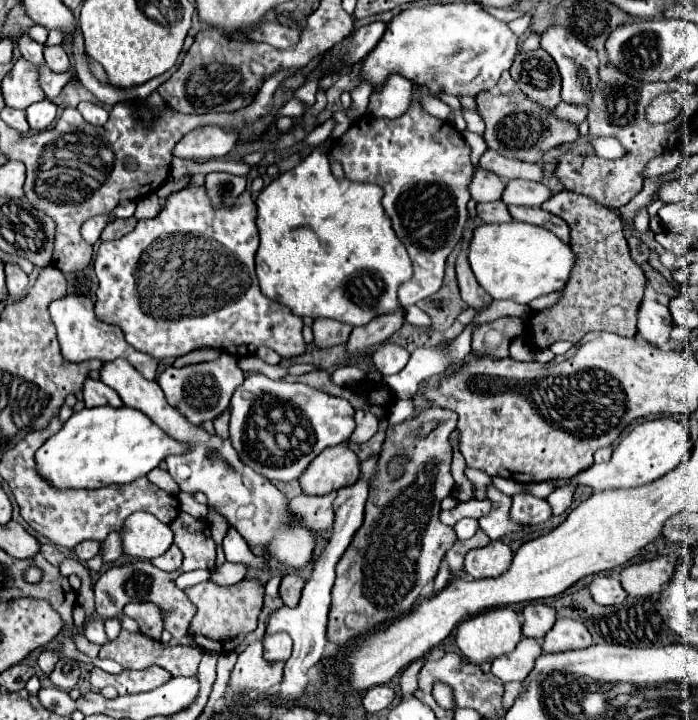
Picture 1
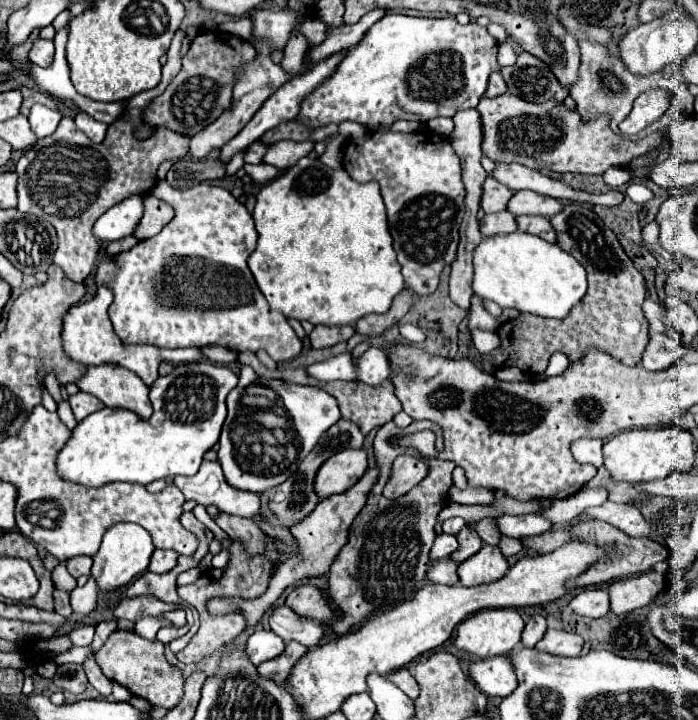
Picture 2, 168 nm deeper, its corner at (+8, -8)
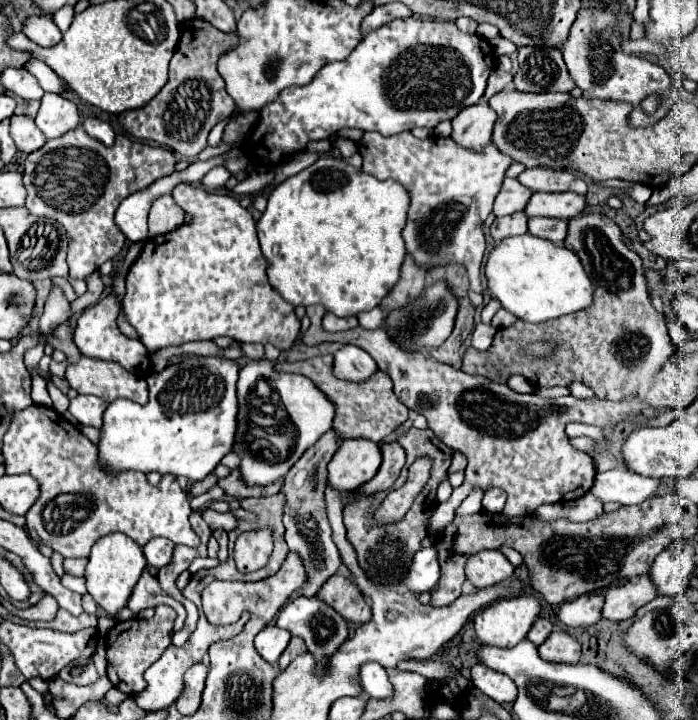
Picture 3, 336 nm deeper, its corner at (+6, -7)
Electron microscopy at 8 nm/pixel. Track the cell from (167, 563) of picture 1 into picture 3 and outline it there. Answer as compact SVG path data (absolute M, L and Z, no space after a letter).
M154 538L142 548L142 552L144 552L144 558L146 558L148 566L162 568L172 560L174 544L170 540L166 540L166 538Z

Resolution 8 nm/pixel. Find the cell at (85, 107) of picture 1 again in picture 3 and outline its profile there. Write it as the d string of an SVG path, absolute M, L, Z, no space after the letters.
M86 118L86 120L82 122L82 128L84 128L92 138L100 140L102 144L106 144L106 146L112 146L112 144L114 144L114 130L112 130L112 126L110 126L108 122L102 122L102 120L98 120L98 118Z

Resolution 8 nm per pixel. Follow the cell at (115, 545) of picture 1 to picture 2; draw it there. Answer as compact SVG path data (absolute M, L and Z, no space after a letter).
M90 575L88 583L84 587L76 587L70 593L70 605L72 605L76 615L84 617L84 615L88 615L96 607L96 597L98 597L98 583Z

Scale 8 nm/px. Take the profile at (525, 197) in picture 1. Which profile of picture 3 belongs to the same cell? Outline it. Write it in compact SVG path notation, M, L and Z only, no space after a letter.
M536 192L526 206L528 216L548 216L548 218L576 218L586 208L586 196L576 192L558 192L558 194L542 194Z

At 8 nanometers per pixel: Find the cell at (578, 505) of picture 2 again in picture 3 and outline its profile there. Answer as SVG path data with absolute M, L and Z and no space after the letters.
M614 468L610 472L596 474L592 494L602 502L620 502L620 504L640 504L650 498L660 486L660 480L640 476L626 468Z

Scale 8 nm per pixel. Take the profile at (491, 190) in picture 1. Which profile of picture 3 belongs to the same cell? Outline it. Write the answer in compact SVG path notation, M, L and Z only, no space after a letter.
M506 178L500 194L494 202L494 216L508 216L514 212L522 212L534 192L522 186L516 178Z

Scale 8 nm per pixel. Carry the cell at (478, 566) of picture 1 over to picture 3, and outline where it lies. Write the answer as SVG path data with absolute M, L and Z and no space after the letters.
M482 550L466 562L466 578L476 588L494 586L506 578L512 578L514 566L500 550Z

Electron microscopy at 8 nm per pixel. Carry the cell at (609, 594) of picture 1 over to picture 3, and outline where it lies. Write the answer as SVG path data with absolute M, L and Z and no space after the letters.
M584 594L560 606L558 618L570 628L586 628L602 618L602 596Z

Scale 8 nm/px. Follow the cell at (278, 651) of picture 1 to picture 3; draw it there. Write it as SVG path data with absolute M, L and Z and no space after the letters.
M268 624L266 628L262 628L258 634L256 634L256 640L254 640L254 648L258 650L258 654L268 660L270 664L276 664L280 654L286 650L290 642L290 632L274 626L274 624Z

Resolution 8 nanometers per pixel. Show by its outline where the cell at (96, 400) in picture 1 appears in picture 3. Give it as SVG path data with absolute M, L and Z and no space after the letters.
M76 396L70 400L70 414L76 418L78 424L102 428L102 414L106 410L106 402L96 396Z

